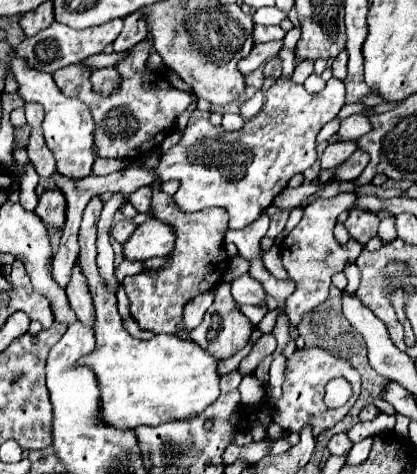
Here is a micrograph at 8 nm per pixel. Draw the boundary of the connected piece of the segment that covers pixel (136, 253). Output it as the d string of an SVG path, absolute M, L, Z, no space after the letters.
M149 218L131 234L123 244L123 256L127 260L147 260L153 256L167 256L173 250L173 228L161 224L157 218Z

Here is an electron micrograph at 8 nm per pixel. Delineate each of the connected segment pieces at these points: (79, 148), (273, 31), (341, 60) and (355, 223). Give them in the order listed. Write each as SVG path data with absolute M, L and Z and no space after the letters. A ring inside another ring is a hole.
M13 52L13 60L11 60L11 72L15 74L17 82L19 82L19 94L25 102L39 102L45 108L45 120L43 120L43 138L47 148L53 152L55 156L55 168L61 176L69 178L69 180L81 180L85 176L91 174L91 166L93 166L93 132L95 132L95 122L93 116L89 112L89 106L81 104L81 100L77 98L69 98L65 96L51 74L47 72L39 72L39 70L31 70L25 60L17 60L15 52Z
M255 24L255 30L253 30L253 38L255 38L255 42L283 40L285 34L287 34L287 32L285 32L281 26L259 26L259 24Z
M345 50L339 52L339 56L333 60L331 70L333 70L333 76L335 76L335 78L345 80L345 76L347 76L347 52L345 52Z
M349 212L349 218L345 220L345 228L351 238L355 238L359 244L367 244L379 228L379 218L373 216L371 212Z

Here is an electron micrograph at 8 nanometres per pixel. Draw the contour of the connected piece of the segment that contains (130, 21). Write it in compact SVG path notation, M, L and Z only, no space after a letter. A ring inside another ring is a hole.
M133 12L133 16L125 18L125 26L123 26L121 34L117 36L117 40L113 42L115 52L127 52L145 38L147 38L145 16L143 16L143 12Z

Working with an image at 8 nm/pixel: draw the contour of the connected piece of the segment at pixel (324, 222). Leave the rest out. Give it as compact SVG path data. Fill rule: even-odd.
M339 194L329 200L319 198L319 200L311 202L303 210L301 222L295 226L295 230L281 244L283 266L289 272L289 276L297 282L297 290L293 296L287 298L287 310L285 310L289 320L295 326L301 322L301 316L305 316L305 312L311 312L317 304L327 300L331 276L337 272L343 272L343 268L349 262L355 262L363 250L363 246L351 246L351 242L347 246L341 246L333 238L333 228L335 228L337 216L343 210L347 210L349 204L353 204L353 194Z

